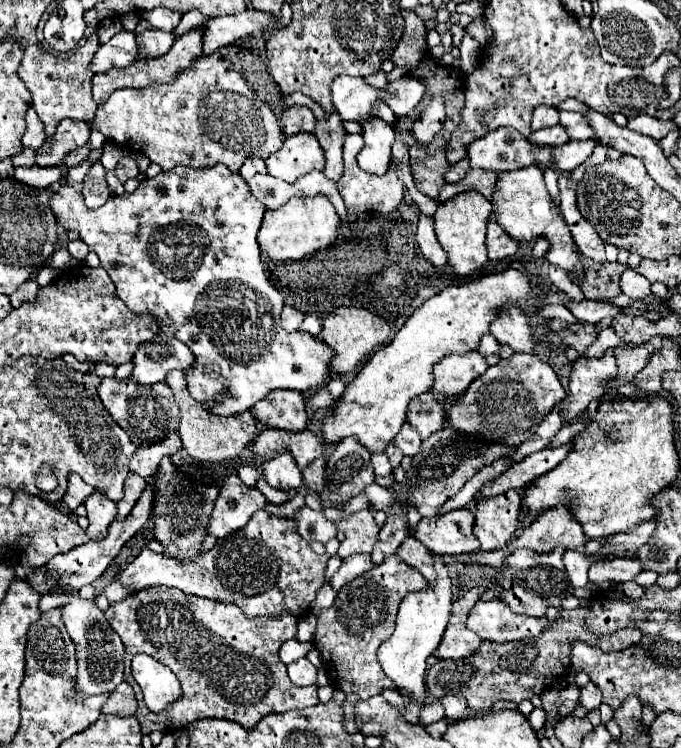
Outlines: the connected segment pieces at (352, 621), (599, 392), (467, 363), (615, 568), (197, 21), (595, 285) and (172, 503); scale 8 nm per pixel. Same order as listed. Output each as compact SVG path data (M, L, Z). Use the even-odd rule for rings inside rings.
M391 555L369 573L363 573L361 577L345 585L337 593L335 603L317 615L313 647L317 649L319 645L323 667L331 679L331 685L345 691L347 695L347 731L359 731L359 727L355 725L353 703L379 695L383 689L395 689L393 681L389 681L389 677L377 663L377 647L379 643L389 639L395 629L395 615L401 597L405 597L409 591L421 591L427 587L429 585L425 577L417 569L405 565L405 561L401 561L397 555Z
M607 349L599 359L579 359L571 371L569 397L557 407L561 409L563 423L577 417L587 409L593 399L599 399L607 391L607 383L617 375L615 349Z
M481 353L449 355L435 365L433 391L445 397L457 397L471 385L473 379L481 377L487 367L489 365Z
M615 559L615 561L601 561L589 567L589 581L601 585L603 581L617 581L627 583L641 573L641 563L637 559Z
M191 11L191 13L185 13L185 17L181 19L181 23L177 25L177 29L173 31L177 37L179 35L183 35L183 33L187 33L189 29L193 29L193 27L197 27L197 25L203 25L207 19L199 13L199 11Z
M577 251L583 263L583 273L573 275L569 273L571 281L583 291L585 299L593 301L605 301L605 299L615 299L621 295L619 287L619 277L627 269L627 265L621 263L595 263L593 259L585 257L581 251Z
M171 457L161 459L161 465L155 471L153 485L157 489L157 493L153 493L153 513L151 513L151 521L155 525L153 527L155 541L159 541L165 547L165 551L163 551L165 557L177 557L179 561L193 561L193 557L201 555L201 547L207 537L205 529L209 527L209 517L211 517L215 499L219 497L219 485L195 485L181 473L181 469L177 465L171 463Z

